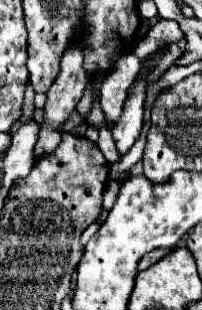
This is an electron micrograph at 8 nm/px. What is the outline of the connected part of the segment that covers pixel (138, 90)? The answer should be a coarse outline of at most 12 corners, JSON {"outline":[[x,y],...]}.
{"outline":[[146,82],[130,86],[122,114],[110,130],[120,154],[126,154],[144,124]]}

